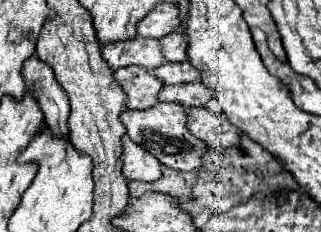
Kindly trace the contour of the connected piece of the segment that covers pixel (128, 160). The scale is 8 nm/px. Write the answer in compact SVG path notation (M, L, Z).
M127 134L121 138L123 146L123 174L129 180L143 180L153 182L161 176L161 162L151 156L143 146L135 144Z

